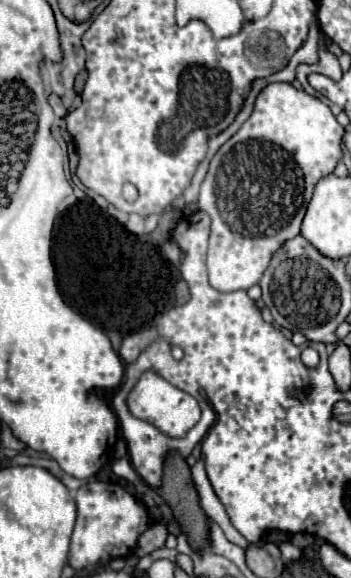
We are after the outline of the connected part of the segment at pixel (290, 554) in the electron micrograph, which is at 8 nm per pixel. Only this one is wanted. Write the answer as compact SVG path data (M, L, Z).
M280 542L280 544L278 544L278 548L280 548L280 552L282 552L282 558L284 558L286 562L298 560L298 558L302 556L300 548L296 548L296 546L294 546L294 544L290 544L290 542Z

